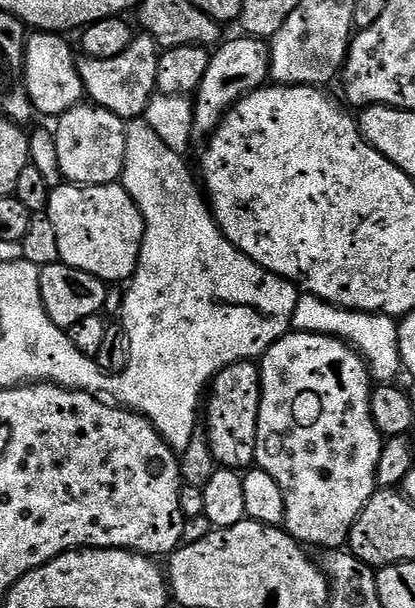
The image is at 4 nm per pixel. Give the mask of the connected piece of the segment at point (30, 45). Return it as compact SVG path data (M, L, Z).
M33 31L28 34L25 42L25 67L23 70L23 84L27 95L31 99L34 110L50 119L62 117L71 107L82 104L86 100L83 79L79 68L79 57L71 46L65 42L66 38L59 33L47 33L44 31Z

